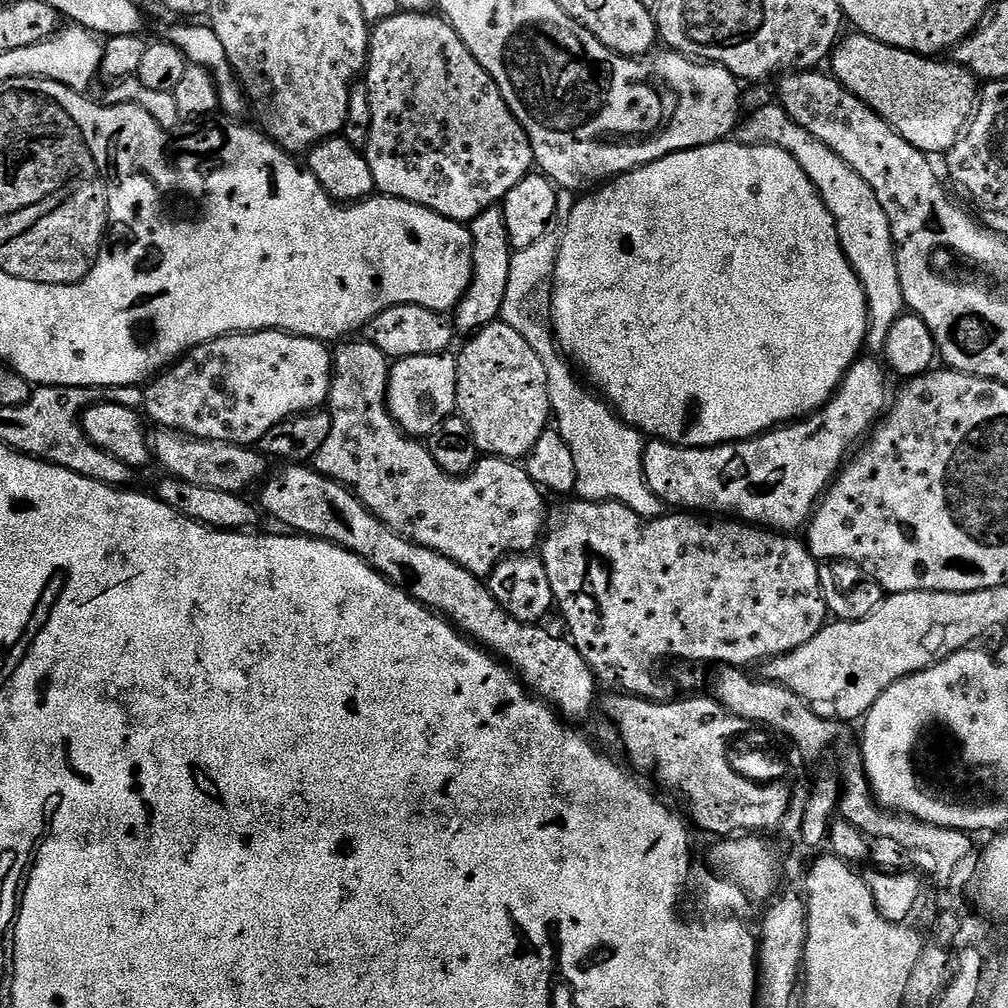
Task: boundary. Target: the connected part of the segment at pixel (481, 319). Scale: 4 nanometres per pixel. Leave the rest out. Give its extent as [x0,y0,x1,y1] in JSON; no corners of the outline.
[454,207,514,334]

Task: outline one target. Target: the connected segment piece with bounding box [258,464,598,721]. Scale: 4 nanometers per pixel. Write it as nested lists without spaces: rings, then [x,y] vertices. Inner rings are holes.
[[[289,464],[281,469],[277,476],[272,476],[265,482],[258,504],[278,523],[285,524],[288,527],[285,529],[301,536],[312,536],[316,540],[328,540],[332,544],[337,544],[339,548],[345,548],[361,556],[375,572],[382,574],[389,584],[401,588],[406,594],[410,594],[410,598],[414,598],[418,603],[425,604],[433,612],[443,616],[453,628],[479,644],[485,652],[507,664],[520,677],[524,687],[533,696],[543,700],[545,704],[552,705],[561,717],[569,721],[580,720],[595,706],[598,681],[588,663],[582,658],[582,654],[578,654],[578,650],[572,645],[571,639],[563,635],[562,637],[551,636],[540,624],[518,622],[518,618],[506,614],[506,610],[498,606],[494,594],[490,594],[487,583],[481,577],[470,574],[470,570],[458,566],[458,562],[426,546],[410,542],[397,532],[392,532],[356,497],[356,493],[344,484],[323,476],[312,466]]]

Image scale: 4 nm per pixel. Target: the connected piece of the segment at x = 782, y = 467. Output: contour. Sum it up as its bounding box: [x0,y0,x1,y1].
[644,359,889,534]

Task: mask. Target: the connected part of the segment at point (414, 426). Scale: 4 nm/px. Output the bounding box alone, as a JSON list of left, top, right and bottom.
[388,356,456,438]

